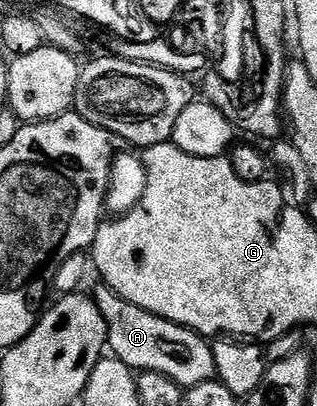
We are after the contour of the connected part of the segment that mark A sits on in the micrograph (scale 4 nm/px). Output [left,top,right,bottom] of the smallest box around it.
[95,285,216,388]

